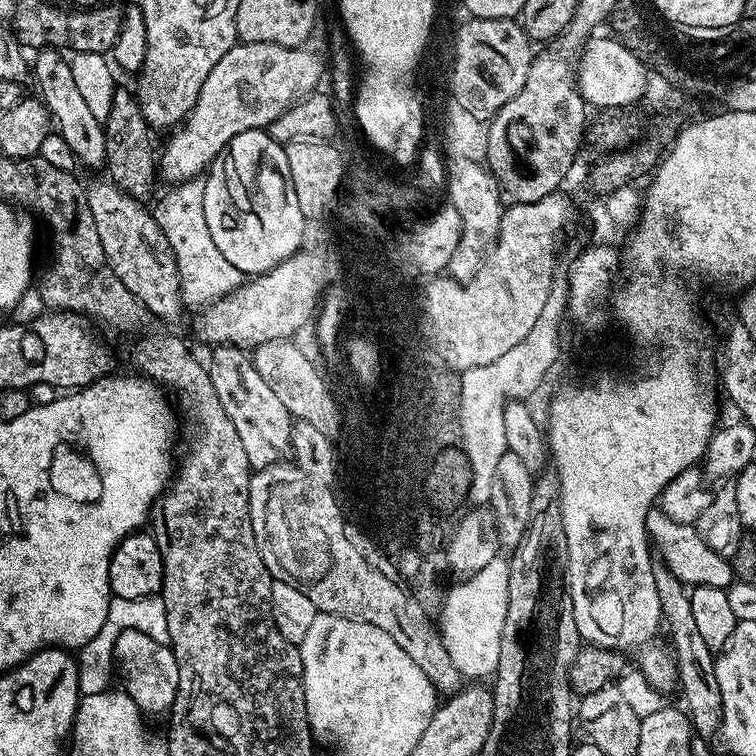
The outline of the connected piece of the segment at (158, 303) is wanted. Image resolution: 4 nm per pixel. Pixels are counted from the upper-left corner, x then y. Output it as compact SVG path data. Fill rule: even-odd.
M107 178L96 180L92 185L89 183L84 193L90 202L90 214L94 214L94 226L98 226L98 238L102 242L102 250L106 250L110 270L118 274L126 290L130 290L130 294L134 294L134 298L138 298L138 302L142 302L142 306L146 306L157 320L168 322L178 319L180 311L186 308L178 263L153 213Z

